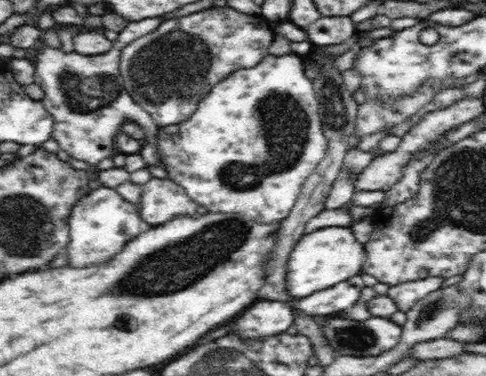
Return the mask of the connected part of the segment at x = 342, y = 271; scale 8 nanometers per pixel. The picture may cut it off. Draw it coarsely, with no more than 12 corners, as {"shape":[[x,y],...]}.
{"shape":[[350,227],[304,234],[287,259],[297,298],[362,274]]}

